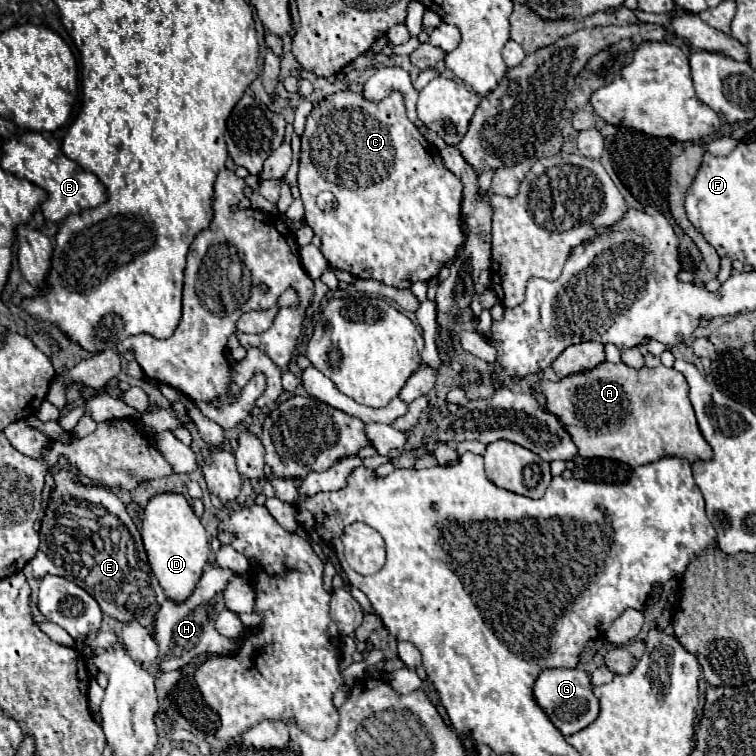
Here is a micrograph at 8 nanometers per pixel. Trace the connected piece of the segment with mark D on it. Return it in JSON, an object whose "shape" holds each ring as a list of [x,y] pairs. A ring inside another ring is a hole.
{"shape":[[[162,493],[152,497],[144,509],[142,539],[152,573],[156,575],[166,597],[176,603],[184,603],[194,593],[210,557],[208,533],[194,509],[188,505],[186,497],[178,493]]]}

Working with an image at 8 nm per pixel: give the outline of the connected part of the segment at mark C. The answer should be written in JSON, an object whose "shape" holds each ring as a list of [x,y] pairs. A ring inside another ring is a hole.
{"shape":[[[338,91],[334,95],[328,95],[322,103],[318,103],[312,113],[308,115],[306,121],[306,131],[302,135],[302,157],[300,157],[300,171],[298,171],[298,189],[302,193],[302,201],[304,201],[304,219],[306,223],[314,229],[314,233],[322,239],[322,255],[326,257],[330,267],[342,269],[352,273],[354,277],[360,279],[374,279],[380,281],[384,285],[396,287],[396,289],[408,289],[412,283],[416,281],[430,281],[432,277],[436,277],[440,273],[440,269],[452,261],[456,257],[456,253],[460,251],[460,247],[464,245],[464,231],[462,231],[462,221],[460,221],[460,203],[462,203],[462,181],[450,173],[444,163],[442,157],[438,153],[438,149],[426,141],[426,137],[416,129],[416,125],[406,117],[406,107],[404,107],[404,95],[400,91],[392,91],[392,105],[384,103],[374,107],[372,103],[366,103],[362,99],[362,95],[352,93],[352,91]],[[330,191],[336,199],[336,207],[334,211],[322,211],[318,207],[318,195]]]}

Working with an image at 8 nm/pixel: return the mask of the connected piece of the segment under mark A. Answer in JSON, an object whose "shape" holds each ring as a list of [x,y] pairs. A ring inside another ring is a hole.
{"shape":[[[604,361],[594,369],[580,371],[580,373],[562,377],[558,381],[536,381],[532,389],[546,397],[544,409],[560,419],[560,423],[572,437],[582,457],[614,459],[630,465],[632,469],[654,463],[664,457],[680,457],[680,459],[686,459],[688,463],[694,463],[698,459],[702,461],[712,459],[712,447],[706,443],[706,439],[702,439],[702,433],[698,431],[698,423],[694,417],[694,409],[690,407],[688,383],[684,375],[672,367],[658,365],[654,369],[650,367],[634,369],[624,363]],[[614,417],[622,417],[622,421],[614,425]]]}

